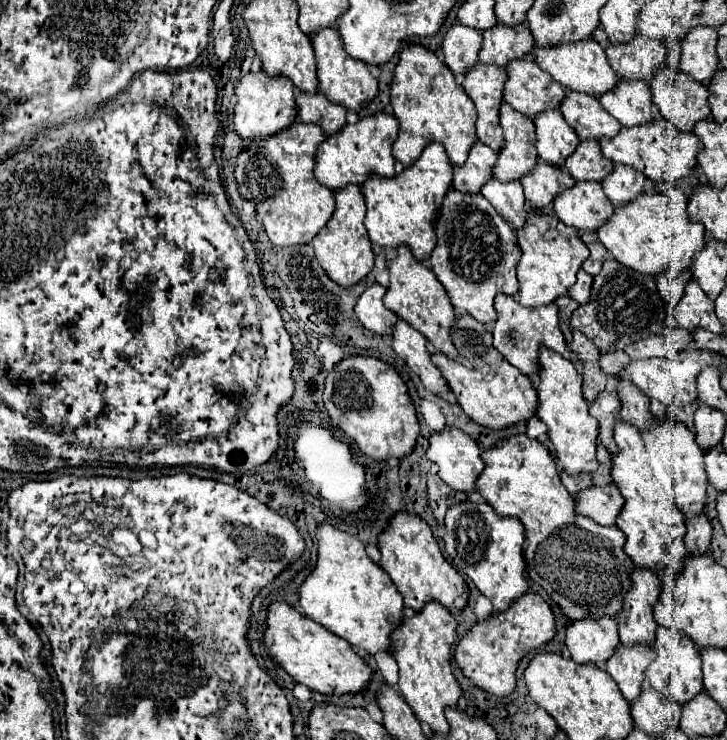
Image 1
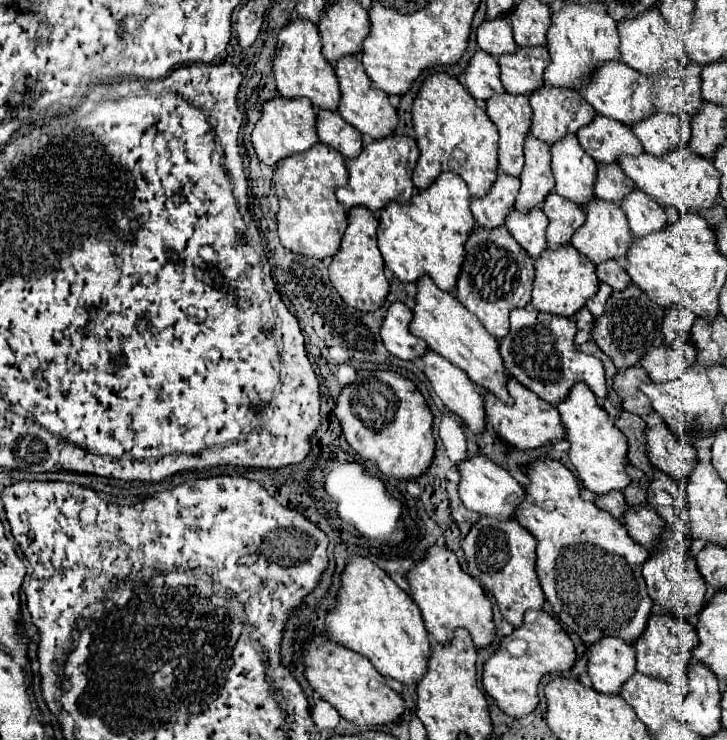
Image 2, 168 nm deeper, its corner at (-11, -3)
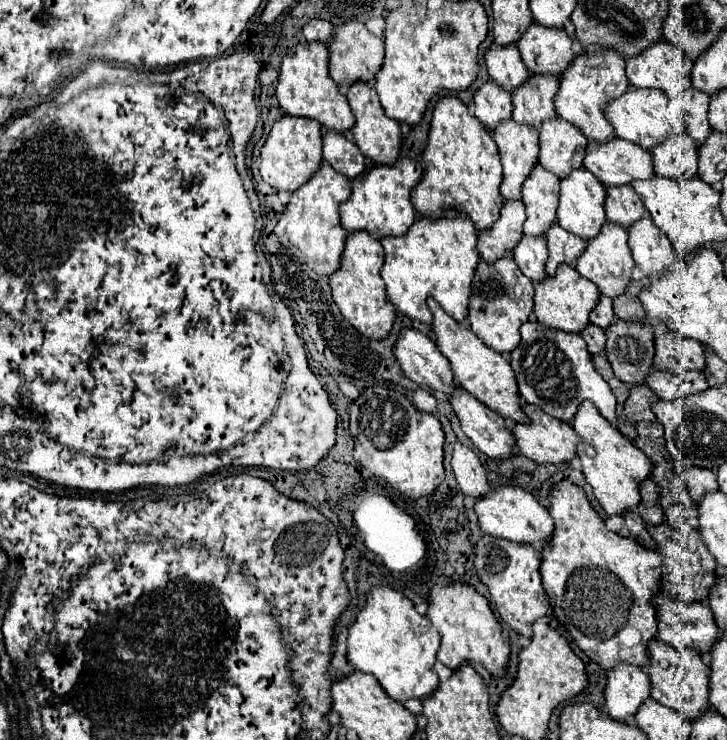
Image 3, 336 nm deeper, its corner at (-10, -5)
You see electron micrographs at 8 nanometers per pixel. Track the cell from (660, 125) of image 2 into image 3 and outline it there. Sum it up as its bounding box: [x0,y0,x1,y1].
[651,134,699,180]

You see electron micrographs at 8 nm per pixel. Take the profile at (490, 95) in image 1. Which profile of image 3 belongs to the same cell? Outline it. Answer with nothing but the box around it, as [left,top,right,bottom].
[493,120,539,200]

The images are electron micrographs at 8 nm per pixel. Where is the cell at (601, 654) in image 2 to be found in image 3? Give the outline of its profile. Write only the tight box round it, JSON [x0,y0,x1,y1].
[605,664,651,722]

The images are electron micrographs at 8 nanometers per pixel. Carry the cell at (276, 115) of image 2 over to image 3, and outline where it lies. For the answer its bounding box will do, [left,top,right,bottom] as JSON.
[259,116,323,192]

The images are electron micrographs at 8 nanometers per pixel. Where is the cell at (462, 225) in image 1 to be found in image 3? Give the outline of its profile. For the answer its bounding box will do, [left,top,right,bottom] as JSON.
[469,256,533,356]

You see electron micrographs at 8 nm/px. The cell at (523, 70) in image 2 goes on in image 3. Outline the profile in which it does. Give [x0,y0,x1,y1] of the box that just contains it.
[513,74,559,128]

